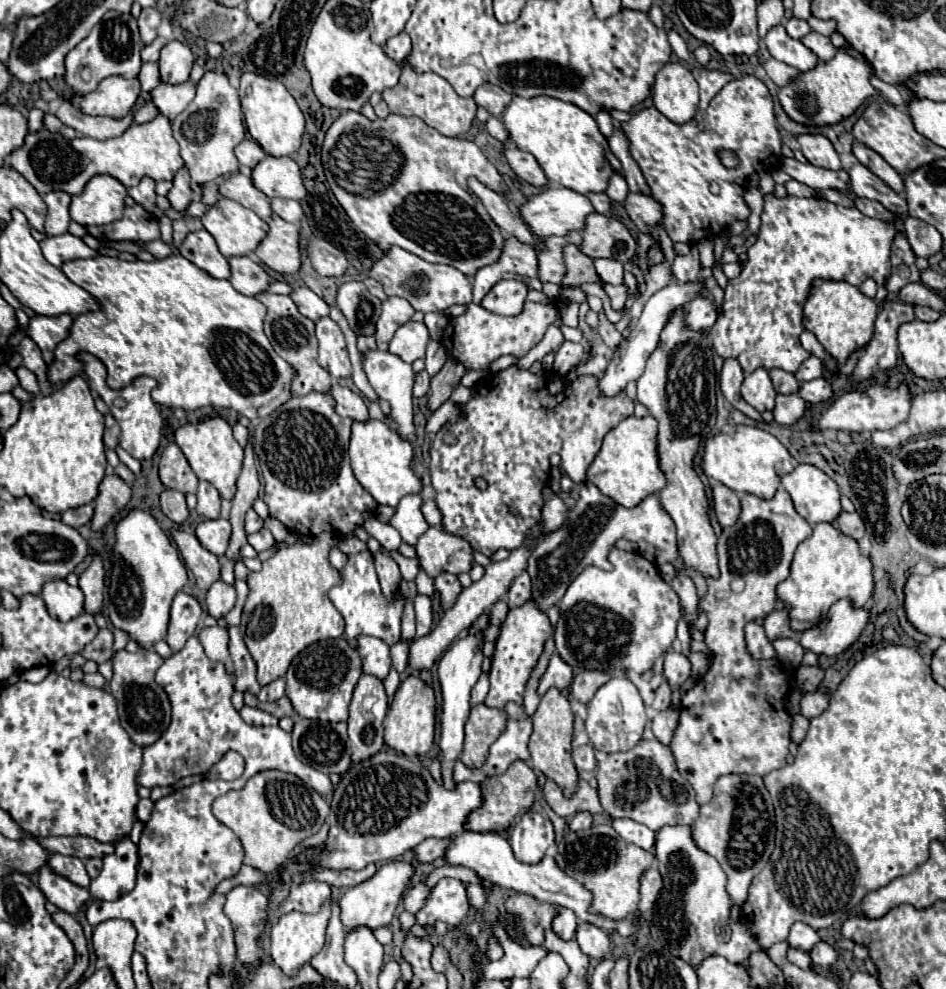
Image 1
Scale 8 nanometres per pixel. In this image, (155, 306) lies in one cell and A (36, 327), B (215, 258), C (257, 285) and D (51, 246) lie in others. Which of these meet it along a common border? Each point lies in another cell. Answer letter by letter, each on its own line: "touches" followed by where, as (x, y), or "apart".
A: touches (61, 342)
B: touches (200, 268)
C: touches (240, 292)
D: touches (78, 258)

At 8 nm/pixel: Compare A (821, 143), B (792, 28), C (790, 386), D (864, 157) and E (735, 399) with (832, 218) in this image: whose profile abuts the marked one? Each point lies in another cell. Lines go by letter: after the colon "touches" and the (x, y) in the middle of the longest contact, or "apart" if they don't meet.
A: apart
B: apart
C: touches (782, 369)
D: apart
E: touches (738, 363)

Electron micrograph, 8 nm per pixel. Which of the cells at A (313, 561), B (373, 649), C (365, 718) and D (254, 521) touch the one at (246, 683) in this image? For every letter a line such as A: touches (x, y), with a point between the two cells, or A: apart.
A: touches (250, 656)
B: apart
C: apart
D: apart

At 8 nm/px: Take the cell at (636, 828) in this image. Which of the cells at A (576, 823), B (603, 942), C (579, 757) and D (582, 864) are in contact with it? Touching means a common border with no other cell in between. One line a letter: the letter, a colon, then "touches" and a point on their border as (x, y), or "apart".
A: apart
B: apart
C: apart
D: touches (626, 841)

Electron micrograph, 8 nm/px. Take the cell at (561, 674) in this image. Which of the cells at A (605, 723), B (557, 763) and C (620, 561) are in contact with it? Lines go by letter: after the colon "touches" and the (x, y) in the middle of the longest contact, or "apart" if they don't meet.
A: apart
B: touches (556, 688)
C: touches (565, 662)

